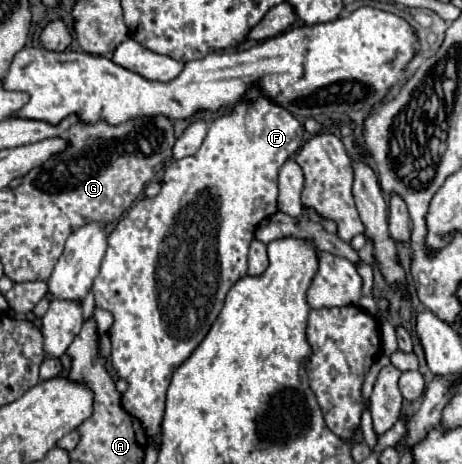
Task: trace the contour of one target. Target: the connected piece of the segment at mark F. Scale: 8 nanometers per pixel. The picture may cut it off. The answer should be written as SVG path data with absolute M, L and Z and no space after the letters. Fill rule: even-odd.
M251 86L231 112L211 122L199 154L173 160L161 178L161 192L155 198L135 202L107 236L107 252L101 262L101 272L95 278L93 294L97 306L113 314L113 326L109 328L113 348L111 366L127 382L127 390L121 394L121 406L141 422L147 436L153 438L153 444L157 444L155 438L161 434L165 392L171 376L201 344L217 320L229 288L247 274L247 250L255 234L253 230L261 220L277 212L277 176L281 166L299 152L303 132L301 122L289 110Z

